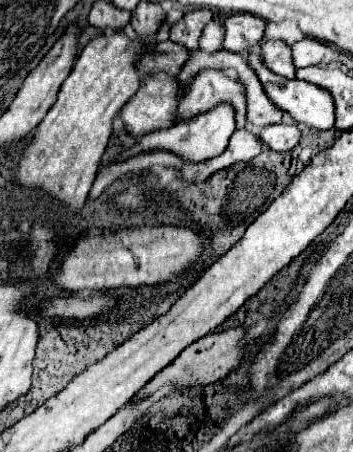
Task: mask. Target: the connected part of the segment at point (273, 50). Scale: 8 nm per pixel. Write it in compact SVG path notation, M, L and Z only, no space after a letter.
M267 40L261 44L261 56L263 62L267 64L269 70L273 70L279 76L285 78L295 78L297 68L293 66L291 58L291 46L285 44L283 40Z

